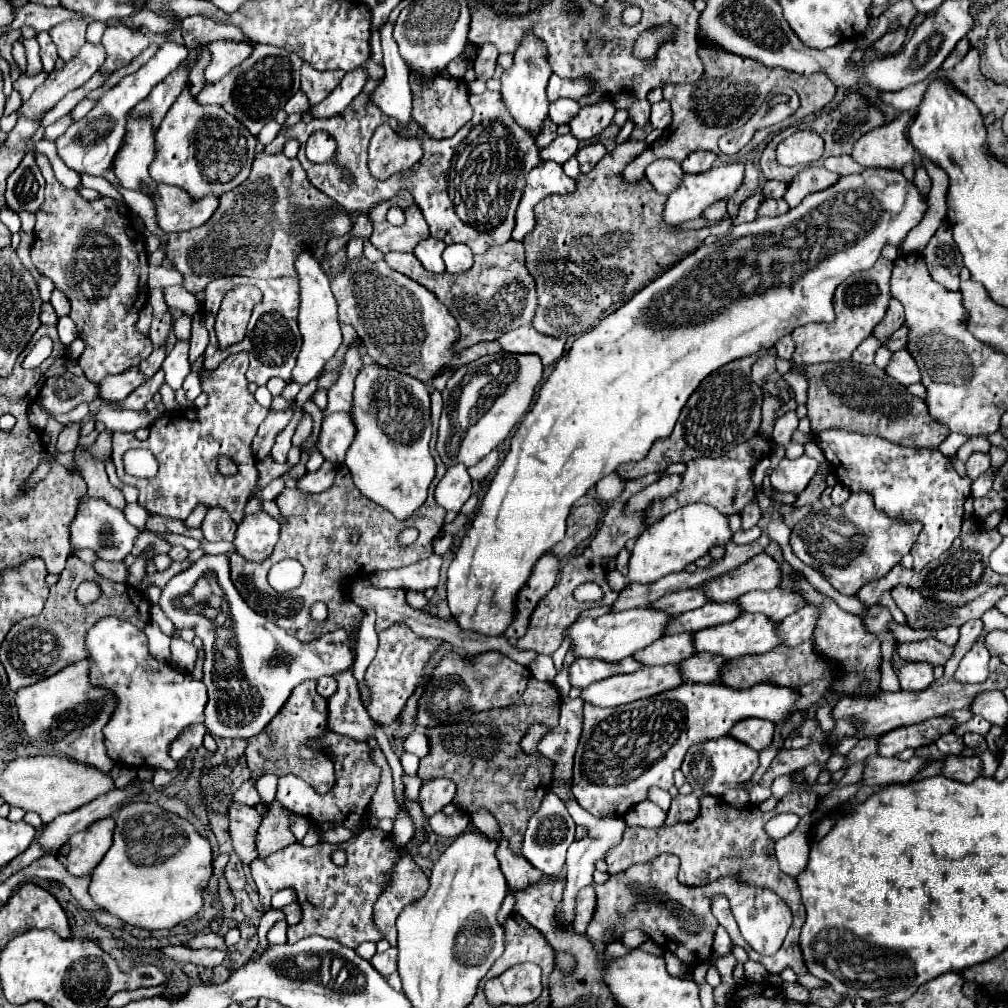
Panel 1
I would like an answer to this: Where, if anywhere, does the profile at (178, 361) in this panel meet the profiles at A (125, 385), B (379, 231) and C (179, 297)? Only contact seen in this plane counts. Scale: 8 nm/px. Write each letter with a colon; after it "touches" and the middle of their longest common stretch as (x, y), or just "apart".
A: apart
B: apart
C: apart

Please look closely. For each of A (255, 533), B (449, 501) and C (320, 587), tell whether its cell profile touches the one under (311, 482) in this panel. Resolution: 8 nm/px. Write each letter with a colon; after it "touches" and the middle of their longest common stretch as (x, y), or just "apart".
A: apart
B: apart
C: touches (321, 491)

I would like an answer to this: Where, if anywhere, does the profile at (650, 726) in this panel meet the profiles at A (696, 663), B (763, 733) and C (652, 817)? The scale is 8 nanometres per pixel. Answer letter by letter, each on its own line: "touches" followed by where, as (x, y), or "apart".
A: touches (699, 683)
B: touches (754, 717)
C: touches (633, 805)

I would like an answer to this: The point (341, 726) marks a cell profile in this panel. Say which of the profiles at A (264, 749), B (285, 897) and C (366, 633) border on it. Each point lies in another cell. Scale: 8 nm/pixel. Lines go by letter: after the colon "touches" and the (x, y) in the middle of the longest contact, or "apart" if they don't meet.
A: touches (327, 715)
B: apart
C: touches (357, 688)

